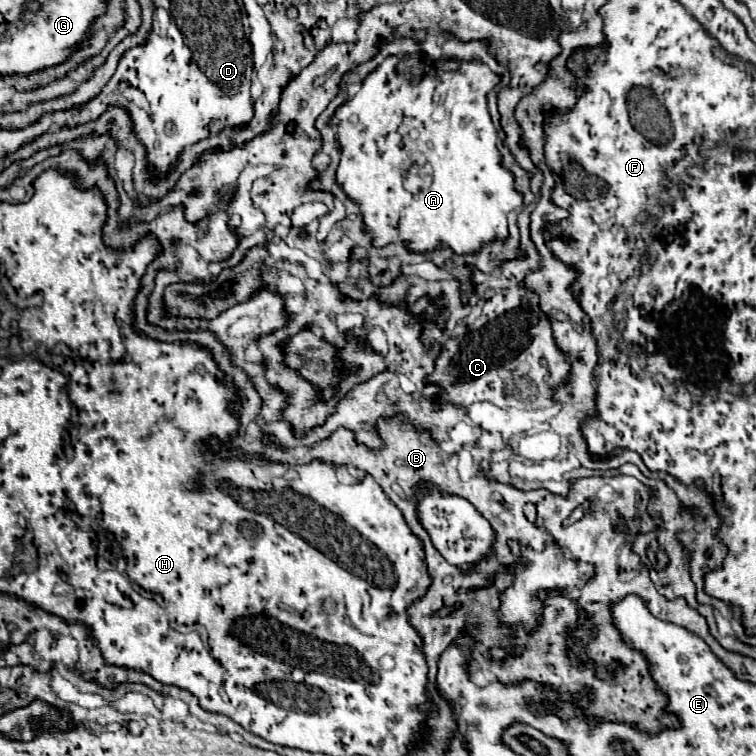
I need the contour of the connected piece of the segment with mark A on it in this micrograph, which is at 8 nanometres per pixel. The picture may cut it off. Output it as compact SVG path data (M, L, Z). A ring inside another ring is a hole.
M387 57L381 67L377 67L371 75L367 75L367 79L361 83L359 93L355 97L351 97L349 103L339 107L335 113L335 117L339 119L337 137L341 141L341 151L343 151L341 163L337 169L337 181L343 187L343 191L353 201L359 203L365 227L367 227L367 231L373 233L373 245L383 247L387 243L395 243L397 239L401 239L401 241L409 241L409 247L413 251L427 251L427 249L437 247L437 243L445 243L457 255L463 255L463 253L477 251L483 243L487 243L495 237L507 237L507 213L521 205L521 195L513 187L513 175L501 167L501 159L495 149L497 133L493 129L493 121L489 119L489 111L487 111L485 95L491 91L491 87L495 87L499 83L499 77L493 75L481 63L463 63L459 71L451 73L451 79L447 83L439 83L435 73L427 75L419 83L411 83L409 75L395 73L395 67L397 67L397 57Z

